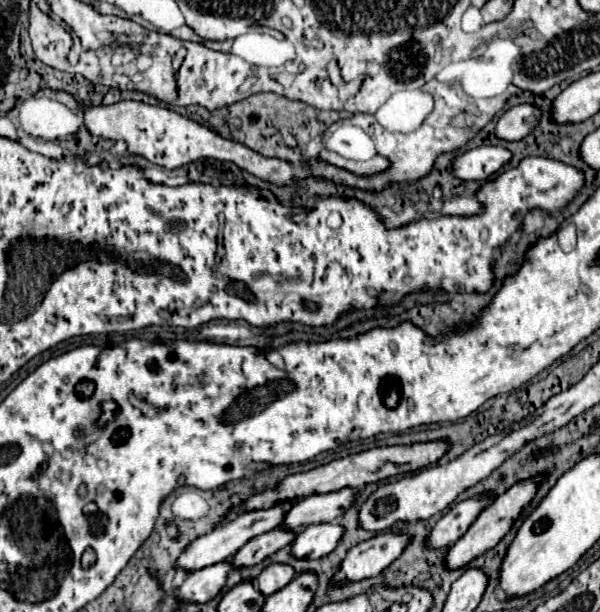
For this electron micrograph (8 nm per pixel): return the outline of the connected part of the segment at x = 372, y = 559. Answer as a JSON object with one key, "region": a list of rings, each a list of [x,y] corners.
{"region":[[[378,533],[372,539],[358,543],[348,551],[332,583],[376,577],[402,555],[408,543],[410,535],[404,533]]]}

